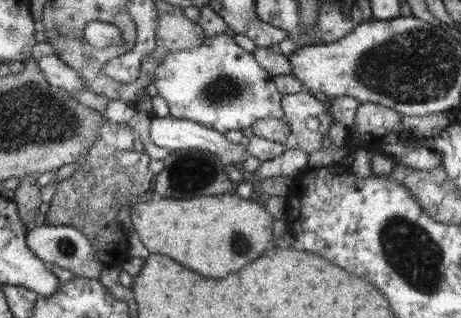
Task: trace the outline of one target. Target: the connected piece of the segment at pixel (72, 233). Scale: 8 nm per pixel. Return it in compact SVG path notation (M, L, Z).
M43 225L29 229L26 232L25 244L29 250L33 251L43 263L51 266L61 266L69 270L75 277L85 277L99 280L103 264L95 258L93 246L89 238L85 237L77 228L73 226L53 226Z

